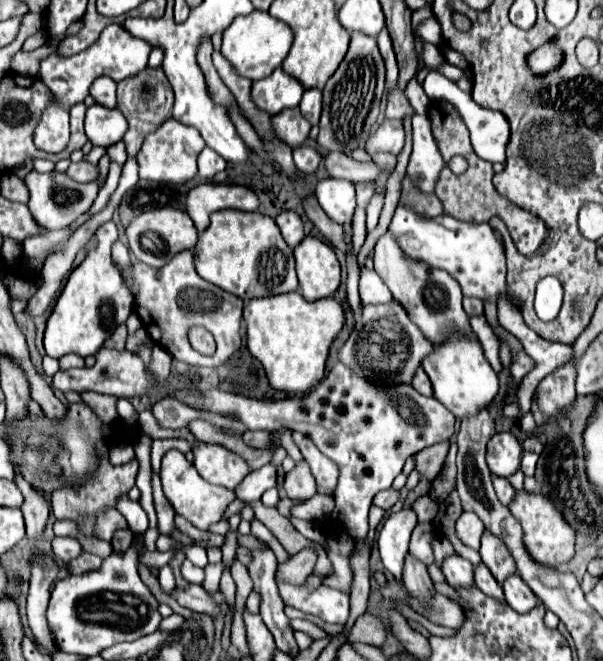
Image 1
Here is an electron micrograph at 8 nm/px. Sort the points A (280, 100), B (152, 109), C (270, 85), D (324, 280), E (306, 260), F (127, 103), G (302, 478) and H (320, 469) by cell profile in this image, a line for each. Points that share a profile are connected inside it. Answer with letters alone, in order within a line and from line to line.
A C
B F
D E
G
H

